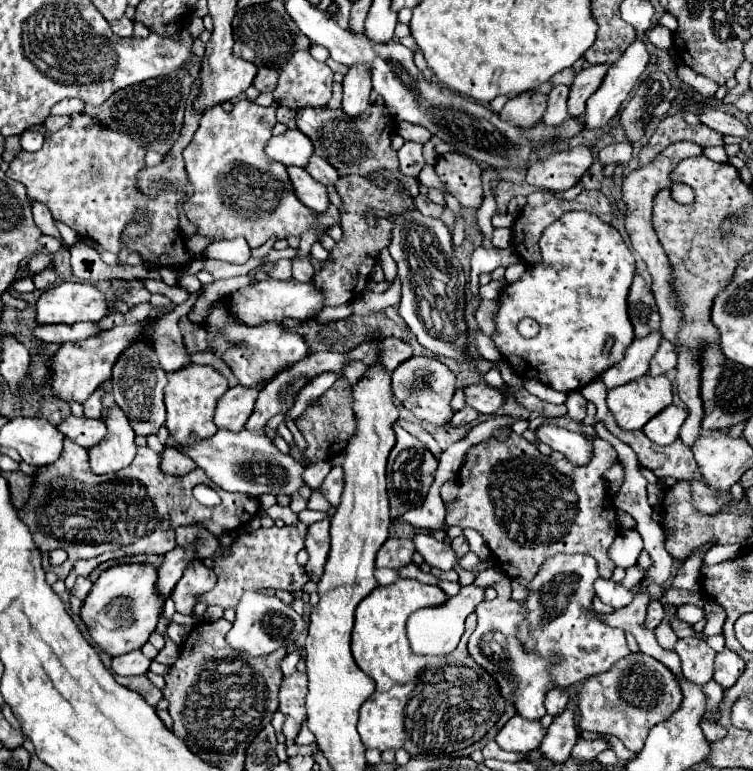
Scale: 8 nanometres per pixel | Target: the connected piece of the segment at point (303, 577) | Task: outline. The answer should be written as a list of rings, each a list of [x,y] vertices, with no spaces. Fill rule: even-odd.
[[[299,522],[296,526],[271,527],[257,529],[251,533],[239,535],[239,539],[231,545],[231,555],[215,561],[213,571],[217,573],[217,585],[199,597],[199,601],[207,605],[219,605],[223,609],[235,607],[245,591],[261,591],[261,589],[285,589],[285,591],[301,591],[309,581],[305,569],[297,563],[297,553],[304,548],[304,540],[308,525]]]

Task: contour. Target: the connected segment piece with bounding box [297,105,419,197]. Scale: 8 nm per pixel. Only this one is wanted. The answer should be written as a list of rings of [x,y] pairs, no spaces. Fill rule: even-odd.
[[[371,105],[365,117],[359,117],[357,121],[345,117],[341,109],[329,109],[329,107],[301,109],[297,111],[297,129],[303,131],[313,141],[315,153],[319,157],[325,157],[339,171],[339,175],[353,175],[353,173],[365,175],[371,171],[385,169],[399,179],[412,197],[419,194],[418,180],[403,175],[399,170],[399,159],[397,153],[391,149],[390,139],[395,132],[395,123],[383,105]],[[345,119],[347,119],[347,133],[345,133]]]

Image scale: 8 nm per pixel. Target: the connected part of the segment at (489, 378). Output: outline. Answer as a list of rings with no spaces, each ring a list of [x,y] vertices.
[[[493,367],[491,371],[487,371],[487,375],[485,375],[485,381],[489,383],[489,385],[493,385],[495,389],[499,389],[499,391],[507,391],[505,389],[505,383],[503,383],[503,379],[501,379],[501,371],[497,369],[497,367]]]

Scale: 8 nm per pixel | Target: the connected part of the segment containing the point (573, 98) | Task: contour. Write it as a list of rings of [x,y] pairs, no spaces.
[[[591,65],[589,69],[577,73],[569,93],[569,115],[581,115],[585,111],[587,99],[599,89],[609,67],[611,65]]]

